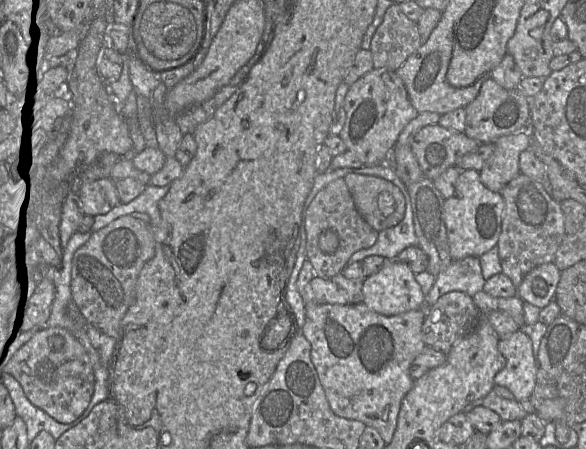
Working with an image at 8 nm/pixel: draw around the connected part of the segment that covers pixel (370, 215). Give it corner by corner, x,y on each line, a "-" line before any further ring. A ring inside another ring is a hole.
348,173
346,186
363,220
378,232
396,226
405,215
405,196
392,182
371,175

